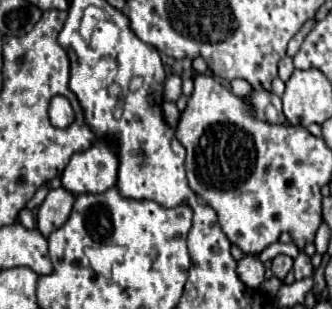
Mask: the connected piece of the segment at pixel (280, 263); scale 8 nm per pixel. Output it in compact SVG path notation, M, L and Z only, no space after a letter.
M279 254L279 256L273 258L271 264L273 264L273 266L271 266L273 274L275 274L279 280L283 280L283 278L287 276L287 272L291 270L291 266L293 266L293 258L291 258L291 256L285 256L285 254Z

